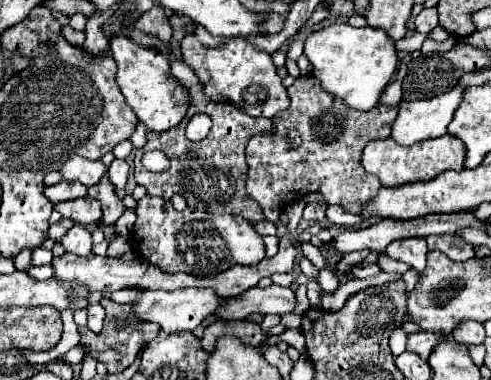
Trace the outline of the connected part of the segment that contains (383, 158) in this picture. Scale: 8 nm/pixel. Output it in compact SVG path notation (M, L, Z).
M442 135L440 139L432 139L432 141L420 141L412 147L402 147L394 139L388 137L388 139L370 141L366 145L364 155L362 155L362 165L368 173L376 175L384 187L398 187L398 185L418 183L418 181L426 181L426 179L430 181L448 169L462 171L464 157L466 157L464 143L450 135Z

